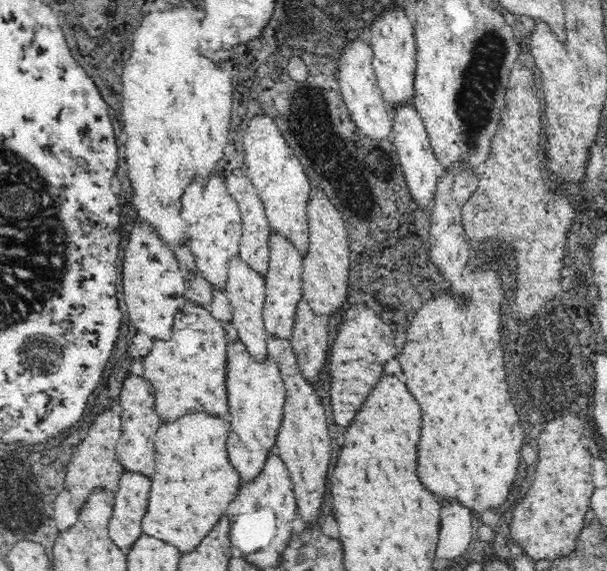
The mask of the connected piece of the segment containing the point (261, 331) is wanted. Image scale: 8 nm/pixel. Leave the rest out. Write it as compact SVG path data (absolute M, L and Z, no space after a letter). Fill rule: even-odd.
M239 254L232 255L228 259L227 281L224 286L226 296L233 309L232 322L236 325L237 336L242 339L250 355L266 357L267 354L267 330L263 321L263 304L265 303L265 277L252 269Z

